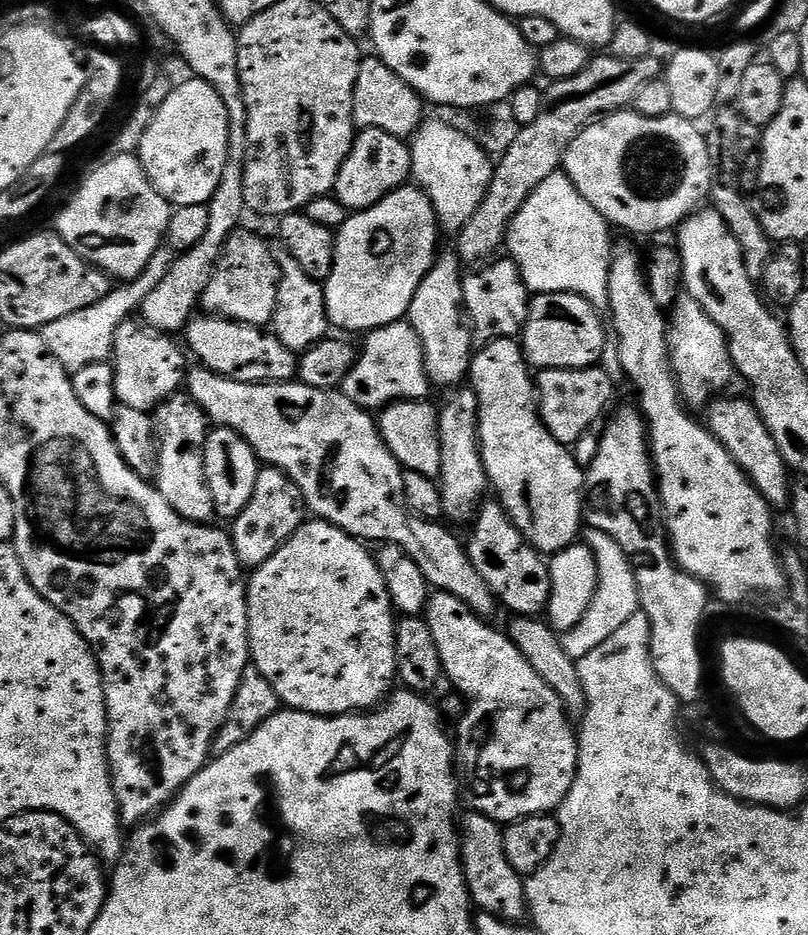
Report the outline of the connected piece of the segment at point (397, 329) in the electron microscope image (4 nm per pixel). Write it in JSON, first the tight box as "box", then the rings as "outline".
{"box":[339,320,430,410],"outline":[[[395,320],[392,324],[387,324],[381,328],[374,328],[363,337],[364,349],[359,349],[356,365],[346,374],[346,378],[341,382],[339,391],[343,392],[354,406],[365,410],[383,410],[390,404],[397,404],[399,400],[428,400],[428,388],[430,381],[426,374],[424,365],[424,351],[420,345],[418,334],[404,320]]]}

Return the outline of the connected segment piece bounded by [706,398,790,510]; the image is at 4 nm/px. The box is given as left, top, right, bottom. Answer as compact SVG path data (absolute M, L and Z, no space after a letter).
M716 398L709 403L706 409L706 427L712 435L719 438L724 449L730 454L730 458L734 458L734 462L738 462L738 466L748 475L753 486L762 494L762 498L766 498L766 502L772 505L773 509L787 509L790 504L790 469L788 463L782 458L782 454L778 450L778 446L774 442L774 438L770 434L770 430L766 426L766 422L760 416L760 411L751 399L745 400L724 400L728 398Z

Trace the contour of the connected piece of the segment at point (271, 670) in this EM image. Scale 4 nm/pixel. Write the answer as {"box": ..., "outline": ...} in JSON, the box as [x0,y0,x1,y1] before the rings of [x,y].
{"box":[248,518,397,716],"outline":[[[319,518],[309,519],[296,531],[261,568],[251,573],[248,585],[248,647],[251,663],[274,686],[274,694],[278,694],[281,705],[294,712],[309,712],[315,716],[347,716],[358,712],[375,709],[387,701],[394,685],[396,675],[396,626],[397,617],[390,602],[390,594],[386,590],[386,582],[382,578],[380,568],[376,565],[375,555],[367,552],[365,545],[346,534],[338,526]]]}

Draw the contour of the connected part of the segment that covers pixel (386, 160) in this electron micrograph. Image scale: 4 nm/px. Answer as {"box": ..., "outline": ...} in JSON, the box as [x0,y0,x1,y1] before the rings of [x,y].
{"box":[334,128,411,213],"outline":[[[366,128],[357,131],[356,139],[352,141],[350,154],[346,158],[346,162],[342,162],[342,170],[338,170],[334,195],[338,202],[342,202],[342,206],[348,208],[349,213],[361,212],[370,206],[374,206],[378,202],[382,202],[382,198],[386,198],[386,194],[405,187],[405,185],[409,183],[411,176],[411,147],[409,147],[401,137],[395,136],[394,134],[386,134],[386,130]]]}

